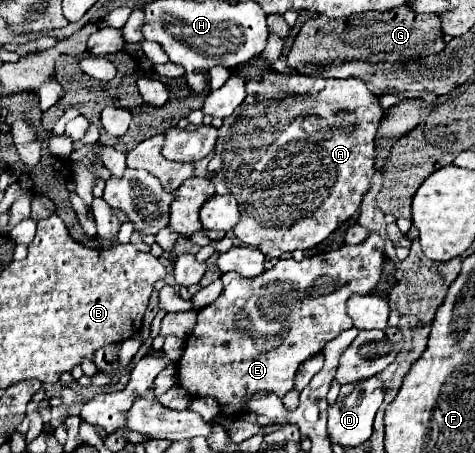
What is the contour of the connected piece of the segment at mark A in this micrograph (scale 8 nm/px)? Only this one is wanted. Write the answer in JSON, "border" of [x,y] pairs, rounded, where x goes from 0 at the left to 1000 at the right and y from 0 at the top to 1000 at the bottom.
{"border":[[[535,152],[522,166],[526,166],[526,174],[518,183],[522,210],[518,210],[514,227],[480,263],[472,263],[467,280],[459,285],[451,347],[438,360],[438,395],[446,395],[451,413],[484,413],[480,426],[493,426],[505,448],[505,483],[501,483],[497,501],[488,506],[493,519],[514,541],[535,541],[568,572],[585,572],[594,558],[606,558],[606,554],[615,558],[623,550],[640,554],[640,550],[653,550],[653,545],[678,536],[720,488],[737,483],[749,470],[749,461],[762,444],[762,430],[775,422],[779,395],[787,386],[787,302],[792,302],[792,276],[804,263],[808,245],[792,227],[787,205],[779,205],[758,174],[674,174],[674,170],[632,166],[632,161],[598,166],[598,161],[581,161],[573,152]]]}

